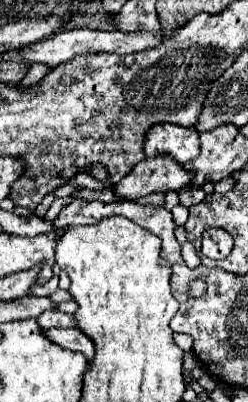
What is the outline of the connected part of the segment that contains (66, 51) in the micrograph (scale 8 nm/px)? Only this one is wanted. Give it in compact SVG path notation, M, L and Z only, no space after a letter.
M71 29L71 31L59 31L53 37L41 39L37 43L31 43L21 49L21 55L29 63L45 63L49 67L55 67L63 61L69 61L73 55L83 55L83 53L99 53L99 51L109 51L109 53L137 53L145 51L149 47L157 47L163 39L167 37L165 31L161 35L133 35L133 33L119 33L119 31L99 31L99 29Z

